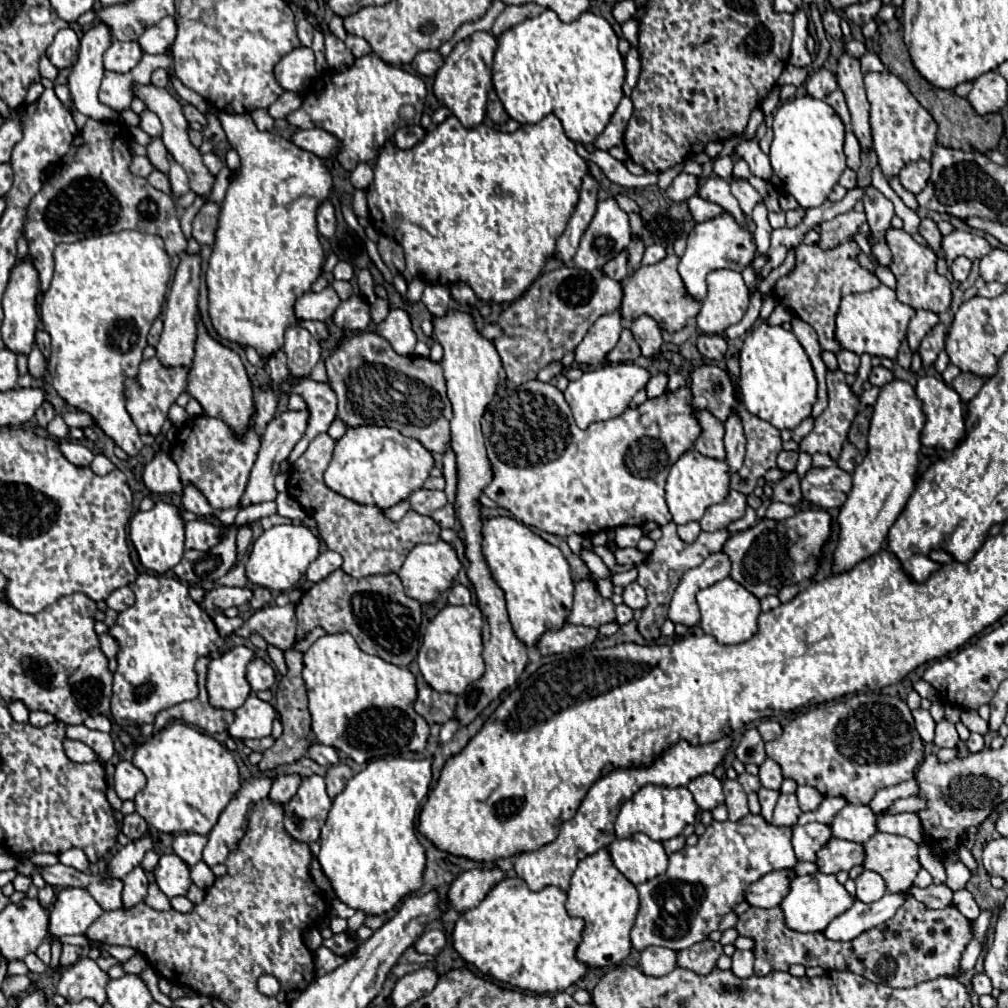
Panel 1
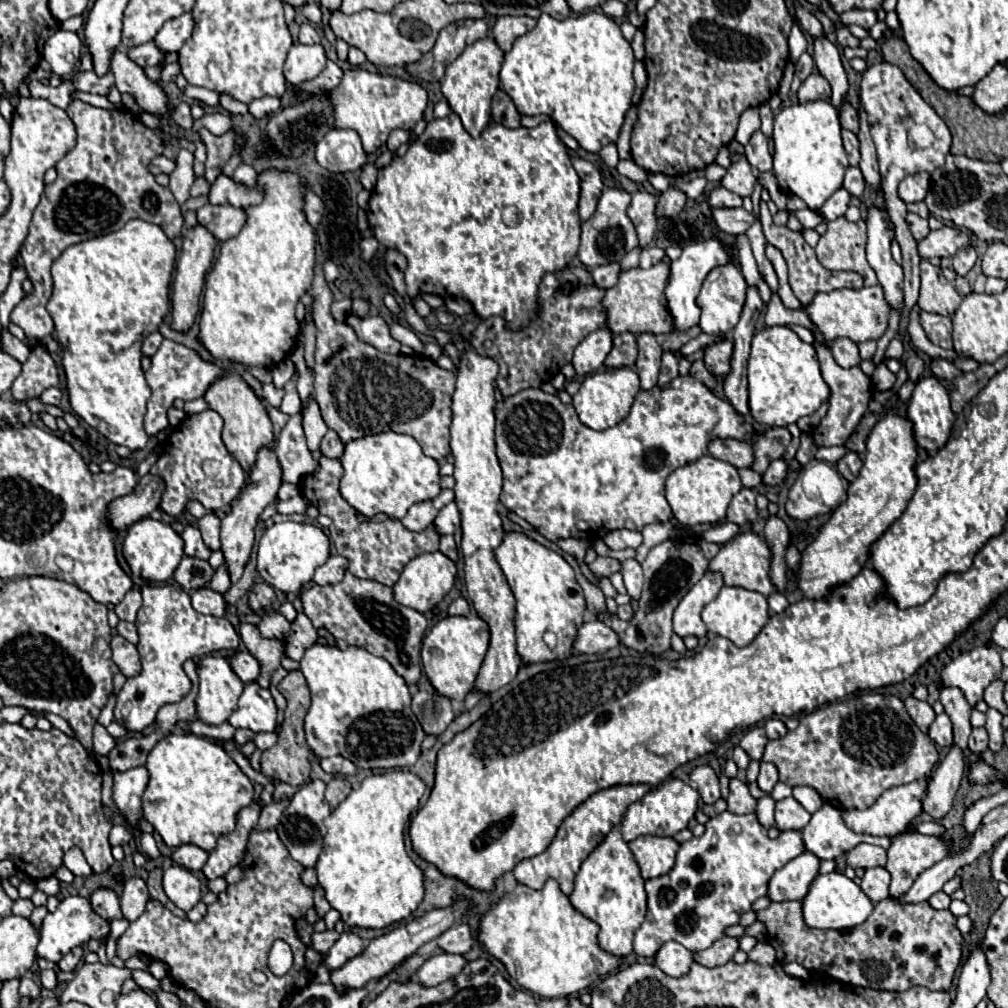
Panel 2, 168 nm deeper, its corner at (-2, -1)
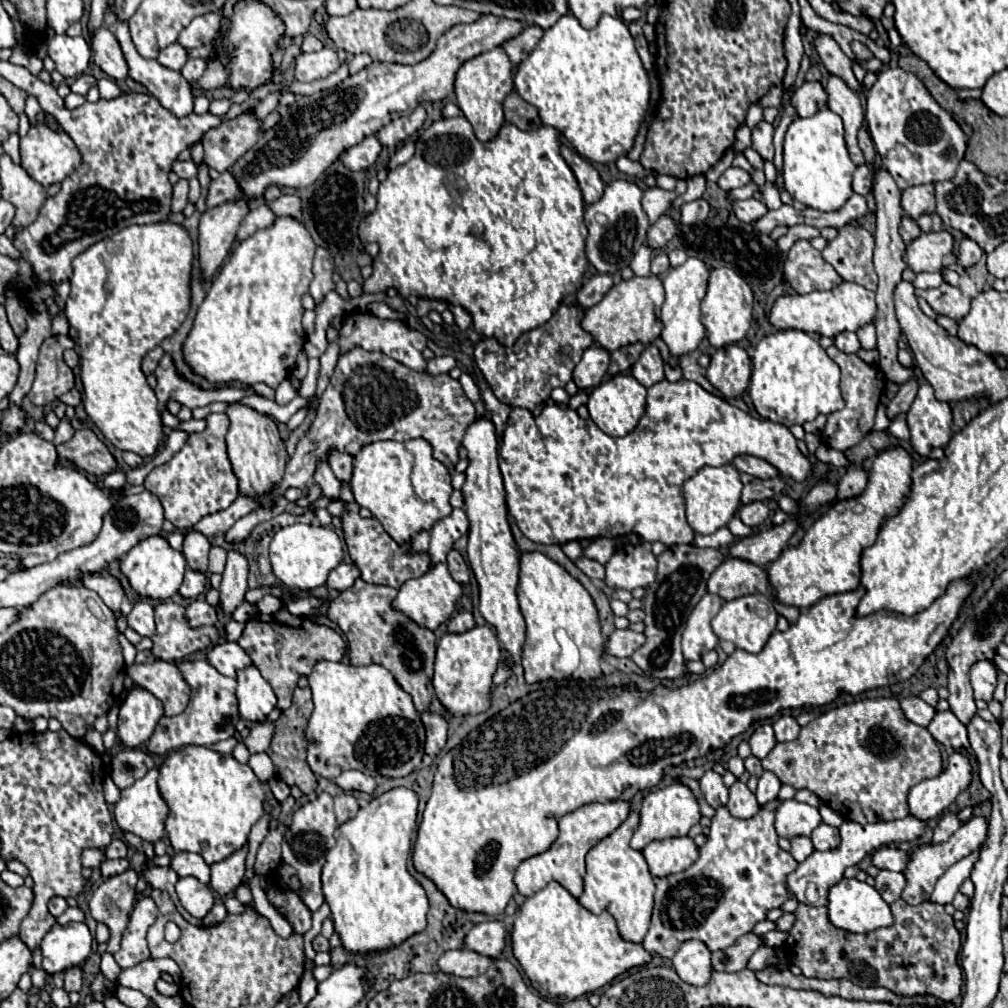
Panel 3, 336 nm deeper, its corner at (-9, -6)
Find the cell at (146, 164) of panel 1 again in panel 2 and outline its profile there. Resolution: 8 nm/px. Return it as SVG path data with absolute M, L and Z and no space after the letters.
M157 156L157 158L149 164L149 172L153 172L155 176L157 176L157 174L161 174L161 172L171 174L171 172L173 172L173 168L175 168L175 162L173 162L173 160L169 160L169 158L165 158L165 156Z

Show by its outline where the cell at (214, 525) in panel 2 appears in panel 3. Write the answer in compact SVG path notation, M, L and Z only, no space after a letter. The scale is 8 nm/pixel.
M212 547L210 549L210 565L208 571L210 573L222 573L226 565L226 551L222 547Z

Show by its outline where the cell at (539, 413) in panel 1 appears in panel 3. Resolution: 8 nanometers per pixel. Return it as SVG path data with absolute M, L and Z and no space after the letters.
M680 379L676 383L670 383L670 381L660 381L656 385L652 385L648 389L648 397L658 397L658 419L652 419L644 413L644 417L640 419L638 427L628 433L626 437L610 437L606 433L602 433L600 429L596 429L596 423L592 419L582 419L578 417L578 413L566 405L556 405L556 403L550 403L542 409L540 417L532 417L532 413L528 409L512 409L510 417L508 417L508 425L506 425L506 431L504 431L504 437L502 437L502 443L500 443L500 457L498 457L498 463L500 463L500 471L502 471L502 479L504 479L504 489L506 489L506 503L508 503L508 511L510 515L514 515L520 531L530 539L530 541L536 541L536 543L544 543L544 545L564 545L568 541L582 541L582 539L594 539L594 537L622 537L622 535L628 535L628 533L636 533L640 535L642 539L654 543L654 541L662 541L664 545L678 545L678 543L692 543L694 539L694 531L692 527L686 523L686 515L684 515L684 495L682 495L682 485L686 479L690 479L696 471L700 471L704 465L712 465L712 467L720 467L720 465L726 465L730 463L734 457L738 455L754 455L754 457L760 457L768 463L772 463L784 477L792 477L794 481L804 481L814 465L810 463L810 459L806 455L802 455L796 447L796 437L788 431L788 427L780 425L780 423L772 423L768 419L754 419L750 417L748 413L744 413L742 409L730 405L726 399L718 397L718 395L712 395L708 391L704 391L698 383L692 383L692 381L686 381L686 379Z

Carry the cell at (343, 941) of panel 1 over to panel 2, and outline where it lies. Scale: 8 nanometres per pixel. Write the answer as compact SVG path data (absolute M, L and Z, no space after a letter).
M327 930L327 932L321 932L321 934L315 932L313 934L313 950L325 954L337 942L337 938L339 938L337 930Z

